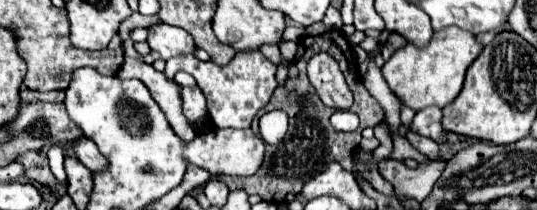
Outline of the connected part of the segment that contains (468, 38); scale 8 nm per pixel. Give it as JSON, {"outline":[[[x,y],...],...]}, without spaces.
{"outline":[[[450,26],[436,32],[426,48],[406,44],[398,52],[394,52],[392,58],[382,66],[382,76],[386,78],[390,90],[400,98],[400,102],[410,106],[412,110],[418,112],[428,106],[444,108],[460,94],[466,66],[470,66],[480,52],[482,46],[474,40],[474,34]]]}

